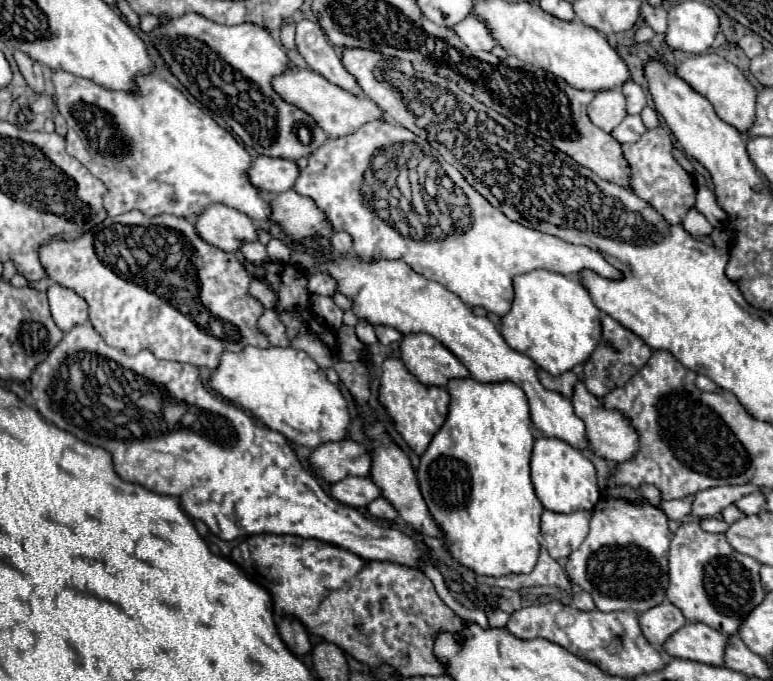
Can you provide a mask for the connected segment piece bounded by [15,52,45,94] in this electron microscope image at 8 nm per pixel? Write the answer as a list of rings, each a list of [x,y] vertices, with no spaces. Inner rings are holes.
[[[15,52],[15,60],[17,66],[23,74],[23,78],[27,80],[27,84],[33,88],[35,94],[43,94],[45,92],[45,80],[43,80],[43,66],[35,60],[31,60],[27,54],[23,52]]]

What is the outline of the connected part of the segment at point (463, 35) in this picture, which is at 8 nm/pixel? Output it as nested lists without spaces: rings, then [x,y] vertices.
[[[467,16],[467,20],[457,24],[453,30],[471,50],[493,50],[497,46],[489,26],[479,16]]]

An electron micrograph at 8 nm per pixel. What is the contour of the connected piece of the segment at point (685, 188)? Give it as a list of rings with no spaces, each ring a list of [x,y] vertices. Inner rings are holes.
[[[661,122],[657,128],[647,130],[635,144],[623,144],[623,156],[631,168],[631,190],[639,198],[647,200],[669,224],[679,224],[695,206],[695,186],[691,174],[685,172],[675,160],[671,142],[671,130],[667,128],[667,124]]]

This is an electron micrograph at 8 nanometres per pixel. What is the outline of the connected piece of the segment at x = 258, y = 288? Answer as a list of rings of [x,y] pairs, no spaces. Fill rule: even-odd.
[[[251,280],[251,286],[249,286],[249,294],[259,300],[265,308],[273,308],[275,306],[275,294],[261,282],[261,280]]]

